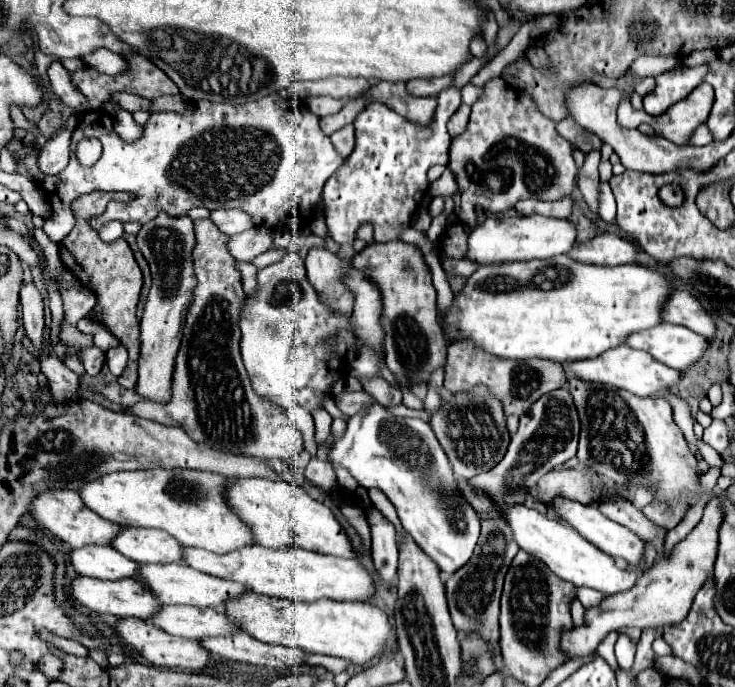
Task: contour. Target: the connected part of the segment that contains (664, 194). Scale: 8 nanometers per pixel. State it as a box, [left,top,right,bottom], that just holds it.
[659,183,685,207]

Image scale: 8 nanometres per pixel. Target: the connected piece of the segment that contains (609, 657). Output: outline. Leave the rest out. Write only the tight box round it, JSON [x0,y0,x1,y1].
[599,631,619,671]

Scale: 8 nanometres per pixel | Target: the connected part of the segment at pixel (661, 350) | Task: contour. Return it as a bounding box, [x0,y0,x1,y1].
[625,323,707,371]

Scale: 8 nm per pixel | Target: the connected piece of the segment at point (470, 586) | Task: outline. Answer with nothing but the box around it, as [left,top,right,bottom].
[445,517,519,657]

